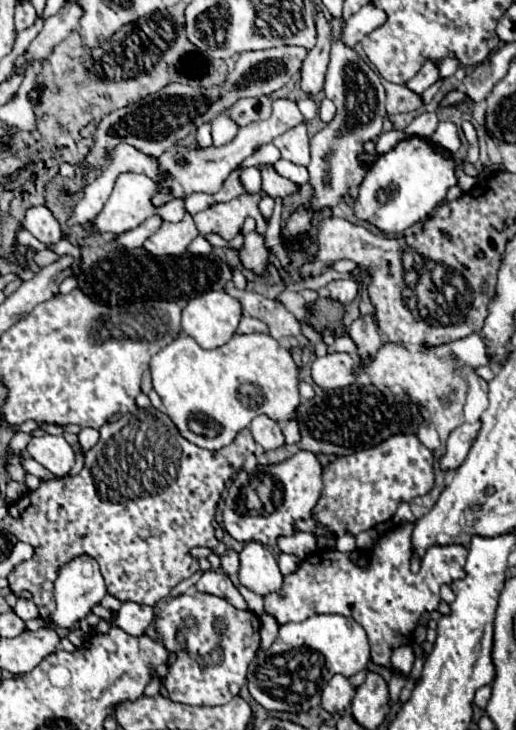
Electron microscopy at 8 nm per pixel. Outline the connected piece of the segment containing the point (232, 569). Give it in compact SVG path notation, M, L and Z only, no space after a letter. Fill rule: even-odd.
M229 550L227 554L221 556L221 568L229 574L233 584L238 587L240 585L237 572L239 572L239 554L235 550Z

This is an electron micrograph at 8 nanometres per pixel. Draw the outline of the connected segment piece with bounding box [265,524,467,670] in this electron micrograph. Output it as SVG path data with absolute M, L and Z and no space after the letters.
M413 524L393 526L387 534L381 534L375 546L369 552L367 568L361 568L357 560L353 558L353 552L339 552L339 550L317 550L311 556L307 556L299 568L285 576L281 596L269 594L265 596L265 612L271 614L279 626L287 622L301 622L307 620L313 614L341 614L341 616L353 616L367 632L369 644L371 644L371 660L377 666L385 666L393 670L391 654L395 648L405 646L411 642L413 632L419 626L419 618L425 612L435 612L439 608L441 596L439 588L443 584L451 586L453 580L461 580L465 576L465 560L467 560L467 548L459 544L449 546L433 546L429 548L421 558L419 572L411 572L411 558L413 558L413 544L411 544Z

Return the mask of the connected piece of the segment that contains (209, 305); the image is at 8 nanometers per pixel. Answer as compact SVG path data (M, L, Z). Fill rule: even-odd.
M205 292L183 308L183 332L205 348L213 350L227 344L237 332L241 304L227 292Z

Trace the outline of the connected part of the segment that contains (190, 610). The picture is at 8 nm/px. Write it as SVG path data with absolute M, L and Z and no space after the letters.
M195 592L171 598L155 618L157 640L177 658L167 666L165 674L169 698L189 706L227 704L245 684L247 666L259 648L259 626L261 622L253 612L237 610L213 594Z

